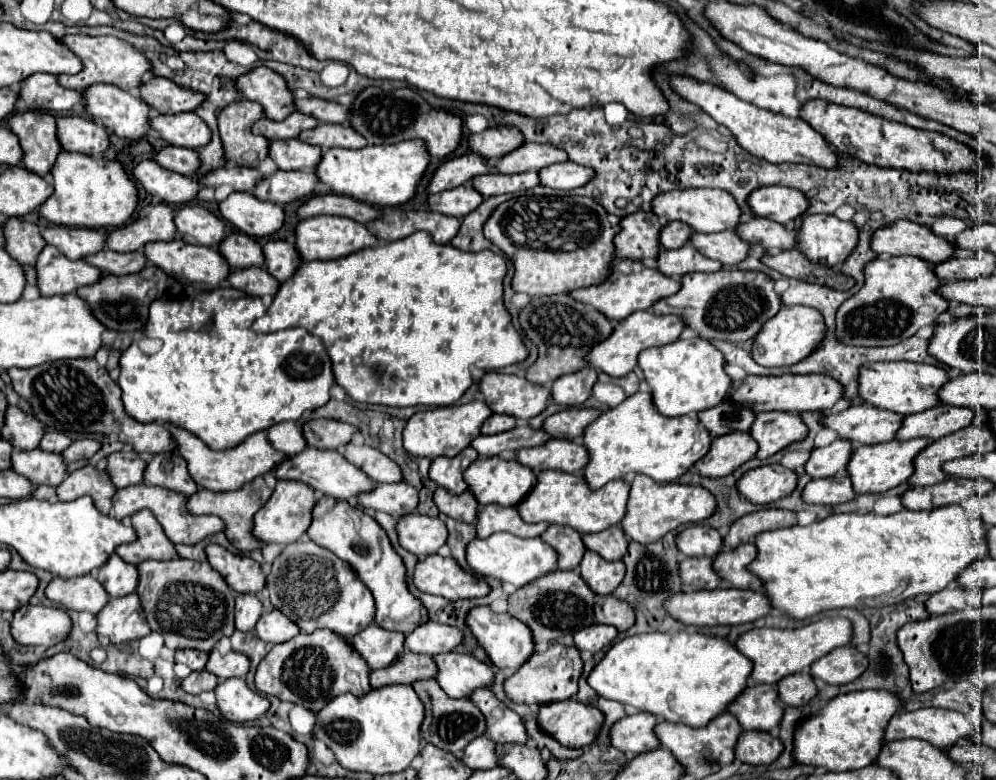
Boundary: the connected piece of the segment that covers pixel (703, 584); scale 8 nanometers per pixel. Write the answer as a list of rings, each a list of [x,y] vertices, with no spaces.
[[[684,558],[678,566],[678,576],[690,590],[714,590],[720,586],[720,578],[712,570],[712,558]]]

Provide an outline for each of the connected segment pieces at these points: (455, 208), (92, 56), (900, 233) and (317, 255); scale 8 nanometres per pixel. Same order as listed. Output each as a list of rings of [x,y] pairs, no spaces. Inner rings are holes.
[[[462,184],[454,190],[430,194],[428,196],[428,206],[434,212],[442,212],[446,216],[462,218],[470,210],[474,210],[474,206],[478,206],[482,200],[484,200],[484,196],[478,194],[470,184]]]
[[[64,36],[64,38],[60,38],[60,42],[64,42],[82,60],[82,66],[84,66],[78,74],[56,76],[58,82],[66,88],[84,90],[90,84],[104,82],[104,84],[118,86],[122,90],[136,90],[142,82],[142,76],[150,72],[150,62],[146,62],[144,54],[134,50],[134,46],[130,46],[128,42],[122,42],[120,38],[114,38],[114,36],[96,36],[96,38],[94,36]]]
[[[896,220],[878,228],[870,238],[870,248],[876,256],[918,256],[930,264],[940,264],[954,254],[954,246],[948,240],[908,220]]]
[[[314,216],[296,224],[296,250],[302,260],[336,260],[358,252],[368,246],[376,246],[378,240],[366,230],[364,224],[358,224],[348,218],[330,218],[330,216]]]

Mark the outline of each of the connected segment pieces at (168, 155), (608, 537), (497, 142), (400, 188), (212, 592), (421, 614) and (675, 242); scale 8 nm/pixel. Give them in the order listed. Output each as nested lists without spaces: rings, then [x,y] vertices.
[[[164,146],[154,154],[154,162],[158,166],[164,166],[166,170],[178,172],[178,174],[194,174],[200,166],[198,154],[190,148],[180,146]]]
[[[610,526],[610,530],[584,534],[582,542],[588,550],[600,554],[604,560],[620,560],[626,554],[628,538],[624,536],[620,526]]]
[[[492,126],[480,134],[470,134],[468,146],[486,160],[496,160],[524,142],[522,134],[510,126]]]
[[[404,140],[396,144],[364,146],[358,150],[330,148],[316,166],[316,178],[334,194],[344,194],[366,204],[398,206],[414,196],[416,184],[428,166],[428,152],[422,140]]]
[[[172,558],[172,560],[146,560],[138,564],[138,588],[136,594],[140,596],[146,622],[152,630],[164,636],[164,642],[170,650],[178,648],[198,648],[210,652],[214,642],[222,636],[230,636],[234,632],[234,596],[222,576],[208,566],[208,562],[196,562],[186,558]]]
[[[322,496],[312,508],[312,524],[306,534],[312,542],[328,548],[356,570],[358,578],[370,588],[376,600],[374,622],[380,628],[408,634],[410,630],[414,630],[414,626],[428,620],[422,602],[414,598],[406,588],[406,568],[402,564],[402,558],[390,546],[388,536],[380,528],[380,524],[364,514],[360,508],[352,508],[346,500]]]
[[[668,222],[666,226],[662,226],[658,240],[662,248],[678,248],[688,242],[690,234],[692,230],[688,226],[682,226],[682,222]]]

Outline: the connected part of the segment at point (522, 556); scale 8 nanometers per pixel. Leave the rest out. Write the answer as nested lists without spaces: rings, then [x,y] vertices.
[[[498,532],[488,538],[474,538],[466,546],[466,562],[480,576],[492,576],[502,584],[512,584],[516,588],[540,578],[542,574],[556,568],[556,552],[544,546],[540,538],[518,538],[514,534]]]

